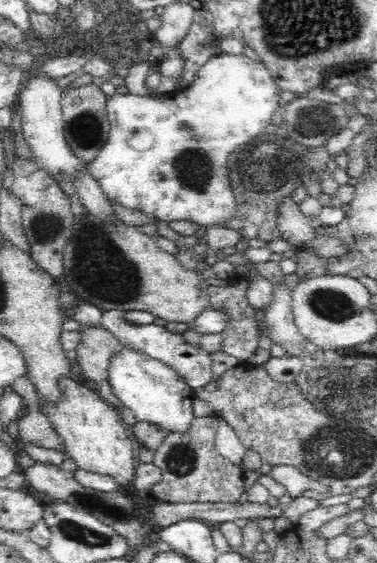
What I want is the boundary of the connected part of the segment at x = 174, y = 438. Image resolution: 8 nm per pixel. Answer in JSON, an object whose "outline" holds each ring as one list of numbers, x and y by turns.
{"outline":[[214,414,195,418,186,433,170,433,164,438,153,461,162,472,162,480,150,490,156,499,169,503,237,503,240,500,245,472,216,451,218,424]]}

